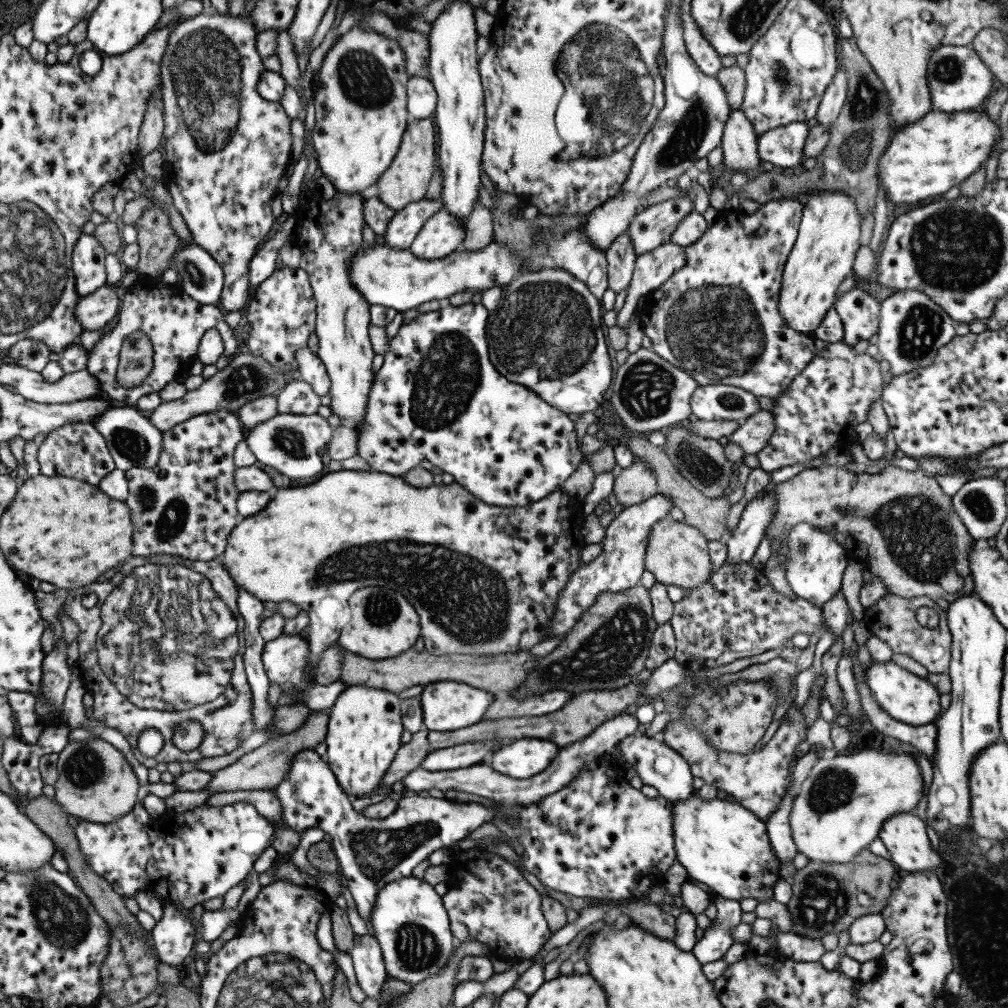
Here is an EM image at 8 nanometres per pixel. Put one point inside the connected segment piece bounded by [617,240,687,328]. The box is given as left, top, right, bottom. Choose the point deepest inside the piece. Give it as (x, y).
(652, 269)

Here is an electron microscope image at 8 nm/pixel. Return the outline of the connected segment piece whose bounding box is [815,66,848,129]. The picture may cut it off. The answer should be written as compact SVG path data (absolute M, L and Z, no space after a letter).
M844 66L839 67L828 84L823 98L820 101L817 116L818 125L826 129L833 129L834 122L840 115L841 108L846 102L848 92L848 76L844 72Z

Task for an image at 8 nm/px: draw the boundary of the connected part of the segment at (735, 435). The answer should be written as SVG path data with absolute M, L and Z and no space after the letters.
M761 409L741 423L730 436L730 442L738 444L745 454L758 454L776 429L770 410Z

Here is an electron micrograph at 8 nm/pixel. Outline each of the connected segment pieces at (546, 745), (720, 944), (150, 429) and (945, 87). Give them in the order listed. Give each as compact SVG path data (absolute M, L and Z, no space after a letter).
M540 738L518 739L496 750L490 767L504 775L525 779L548 768L560 749L554 742Z
M714 896L714 903L717 908L716 918L712 920L711 926L705 930L702 939L696 942L691 951L696 960L702 964L723 959L735 941L732 937L732 930L742 920L740 900Z
M112 402L106 411L102 411L93 424L104 437L108 451L115 466L124 472L130 468L154 468L160 458L162 449L162 430L144 417L135 406L119 405Z
M970 46L938 48L928 62L928 88L932 96L932 109L937 112L970 111L987 102L994 91L994 74Z

